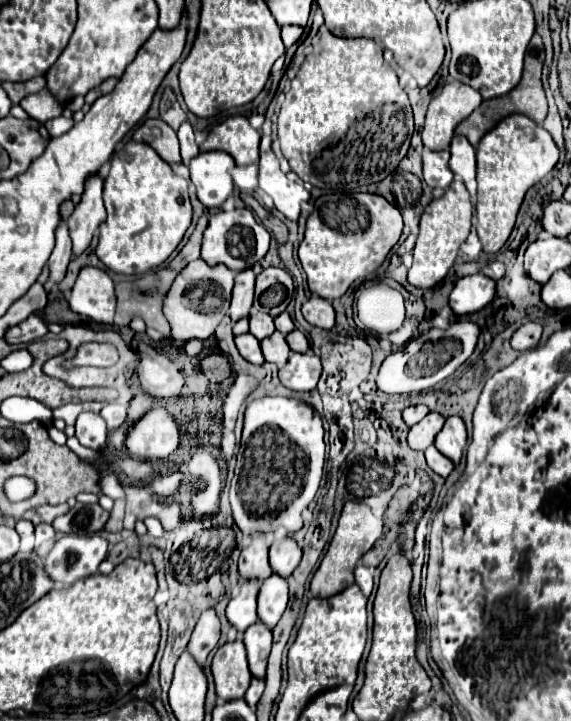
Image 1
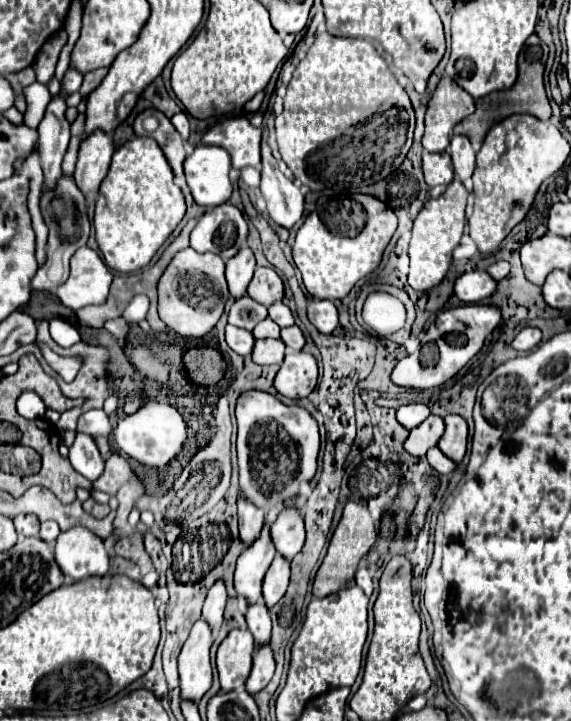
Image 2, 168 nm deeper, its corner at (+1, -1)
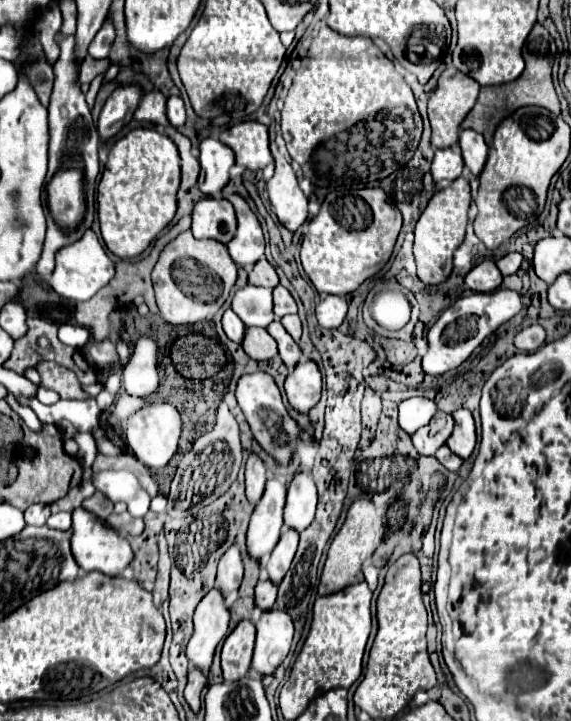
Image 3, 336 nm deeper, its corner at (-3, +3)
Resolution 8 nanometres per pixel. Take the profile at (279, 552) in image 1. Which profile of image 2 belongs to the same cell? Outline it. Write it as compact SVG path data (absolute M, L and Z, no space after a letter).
M297 507L283 509L271 527L271 537L277 547L277 553L281 553L285 559L291 561L305 543L303 513Z

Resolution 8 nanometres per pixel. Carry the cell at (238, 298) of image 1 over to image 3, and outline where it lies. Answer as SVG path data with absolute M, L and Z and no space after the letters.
M225 195L225 197L233 203L237 211L237 221L239 221L237 233L233 241L227 245L229 255L241 269L251 269L263 257L263 249L265 249L261 225L255 213L239 195Z

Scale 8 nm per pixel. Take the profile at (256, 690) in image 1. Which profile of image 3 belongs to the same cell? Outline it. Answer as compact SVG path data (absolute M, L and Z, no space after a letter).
M277 609L263 613L257 621L257 641L253 653L253 669L265 677L273 675L289 653L293 639L293 621Z

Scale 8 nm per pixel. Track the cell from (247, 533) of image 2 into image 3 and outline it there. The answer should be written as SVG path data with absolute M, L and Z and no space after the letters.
M251 455L247 459L247 471L245 471L245 495L247 495L251 505L257 505L259 499L263 497L265 483L267 483L265 465L263 465L263 461L259 457Z

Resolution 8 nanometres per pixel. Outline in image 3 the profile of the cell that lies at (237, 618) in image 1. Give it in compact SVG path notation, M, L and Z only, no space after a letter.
M277 479L267 481L265 493L251 515L247 529L247 553L257 563L263 563L267 555L271 555L281 537L285 491L287 489Z

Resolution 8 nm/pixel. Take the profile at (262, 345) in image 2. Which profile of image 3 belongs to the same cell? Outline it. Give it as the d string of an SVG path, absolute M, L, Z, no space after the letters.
M247 329L245 341L241 345L255 361L269 361L277 355L277 343L265 329Z

